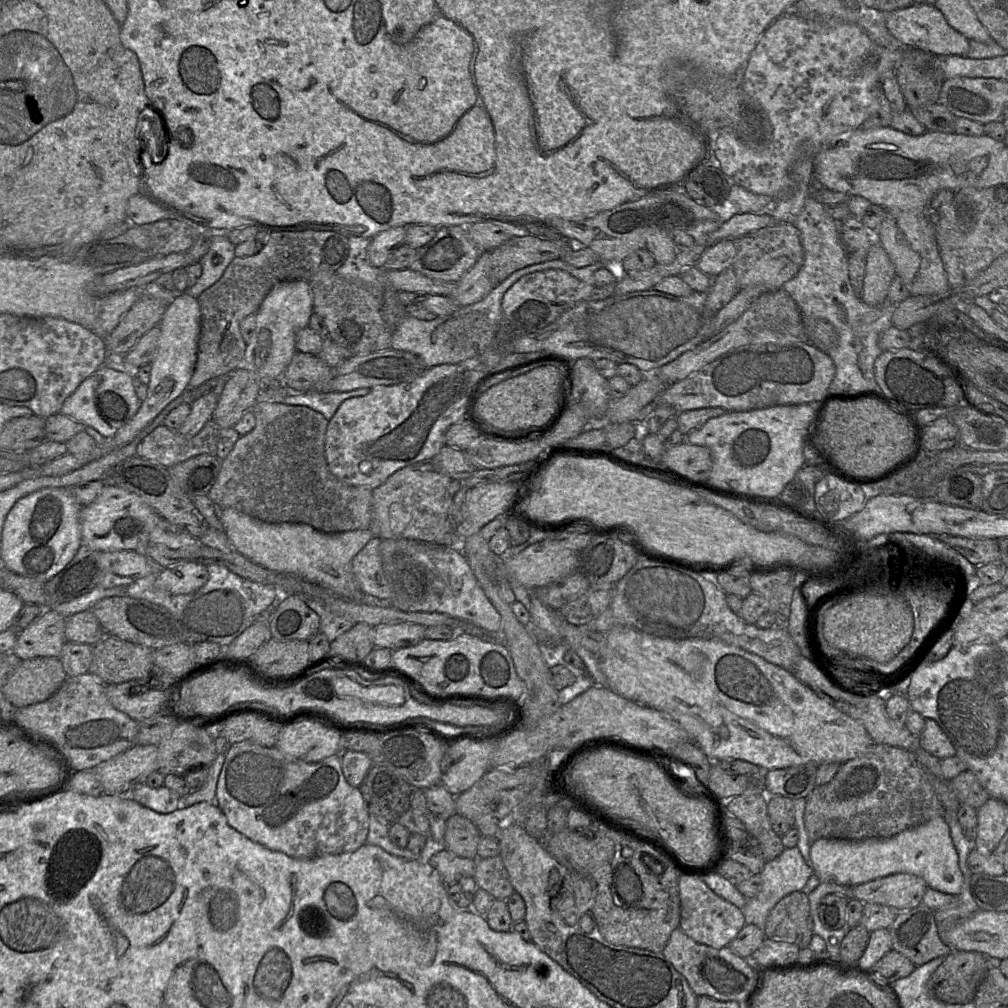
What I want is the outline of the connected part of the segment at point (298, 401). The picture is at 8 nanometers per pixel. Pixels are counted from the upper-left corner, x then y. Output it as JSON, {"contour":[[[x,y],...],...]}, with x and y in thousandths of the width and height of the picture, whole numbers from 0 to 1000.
{"contour":[[[356,385],[345,389],[321,389],[317,386],[310,386],[298,389],[296,392],[284,393],[280,399],[285,402],[304,403],[327,417],[340,398],[350,394],[362,393],[367,387],[366,385]]]}

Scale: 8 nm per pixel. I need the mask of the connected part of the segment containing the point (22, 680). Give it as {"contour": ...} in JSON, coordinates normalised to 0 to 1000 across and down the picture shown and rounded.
{"contour":[[[36,652],[22,655],[1,685],[5,693],[22,702],[50,692],[66,672],[58,652]]]}

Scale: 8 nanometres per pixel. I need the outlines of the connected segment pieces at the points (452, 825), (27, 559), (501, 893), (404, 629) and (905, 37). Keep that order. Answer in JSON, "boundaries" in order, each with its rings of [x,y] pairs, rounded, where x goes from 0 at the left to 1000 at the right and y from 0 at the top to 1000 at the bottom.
{"boundaries":[[[[450,806],[442,814],[439,840],[455,850],[470,852],[477,830],[467,813]]],[[[43,484],[20,494],[9,507],[2,526],[2,562],[45,578],[72,555],[81,541],[81,502],[66,484]]],[[[496,848],[474,852],[469,871],[475,881],[484,885],[492,893],[501,894],[510,886]]],[[[412,618],[381,619],[371,623],[371,642],[388,646],[413,640],[422,634],[423,622]]],[[[909,4],[878,13],[881,31],[899,48],[914,49],[929,56],[958,56],[961,51],[962,41],[945,29],[924,4]]]]}

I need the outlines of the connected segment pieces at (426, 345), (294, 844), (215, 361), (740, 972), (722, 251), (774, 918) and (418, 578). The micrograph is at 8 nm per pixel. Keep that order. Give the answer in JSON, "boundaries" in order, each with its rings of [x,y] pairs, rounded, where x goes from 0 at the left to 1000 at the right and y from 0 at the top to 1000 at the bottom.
{"boundaries":[[[[558,257],[522,264],[509,270],[497,281],[490,284],[478,298],[463,304],[457,304],[448,312],[434,313],[428,318],[402,313],[390,329],[387,345],[414,352],[424,365],[438,361],[453,361],[473,354],[488,342],[498,316],[497,302],[499,294],[517,275],[533,269],[554,267],[564,271],[581,282],[590,283],[589,271],[596,266],[601,266],[601,262],[596,258],[577,266],[568,265]]],[[[239,735],[229,739],[215,777],[215,800],[223,808],[227,818],[253,836],[268,843],[282,846],[295,852],[350,845],[363,836],[366,820],[366,808],[355,782],[348,780],[342,773],[338,762],[338,748],[331,748],[316,756],[302,756],[283,750],[275,741],[262,741],[248,735]]],[[[304,227],[269,229],[256,251],[233,255],[219,276],[195,297],[199,310],[198,332],[193,366],[187,384],[194,385],[239,364],[244,338],[238,328],[238,319],[256,309],[274,282],[293,278],[307,281],[317,269],[333,269],[343,259],[345,249],[344,234],[332,229]]],[[[675,920],[667,924],[657,946],[680,969],[691,988],[701,988],[712,993],[730,993],[741,999],[755,970],[755,961],[749,959],[743,951],[728,945],[723,938],[709,941],[694,937],[683,930]]],[[[718,237],[699,247],[689,264],[698,272],[710,275],[726,265],[731,251],[731,237]]],[[[789,884],[775,892],[763,905],[758,925],[760,931],[802,939],[807,929],[802,888]]],[[[375,532],[370,534],[353,550],[349,558],[349,564],[351,571],[358,582],[358,585],[369,592],[375,594],[379,598],[383,598],[401,607],[429,607],[444,610],[450,613],[458,614],[462,617],[466,617],[469,620],[477,623],[484,629],[489,631],[484,632],[485,634],[497,636],[497,611],[488,600],[486,595],[482,592],[480,586],[475,580],[471,573],[468,564],[466,563],[464,557],[460,549],[456,546],[455,542],[442,542],[434,540],[422,540],[416,537],[405,536],[405,535],[381,535]]]]}

